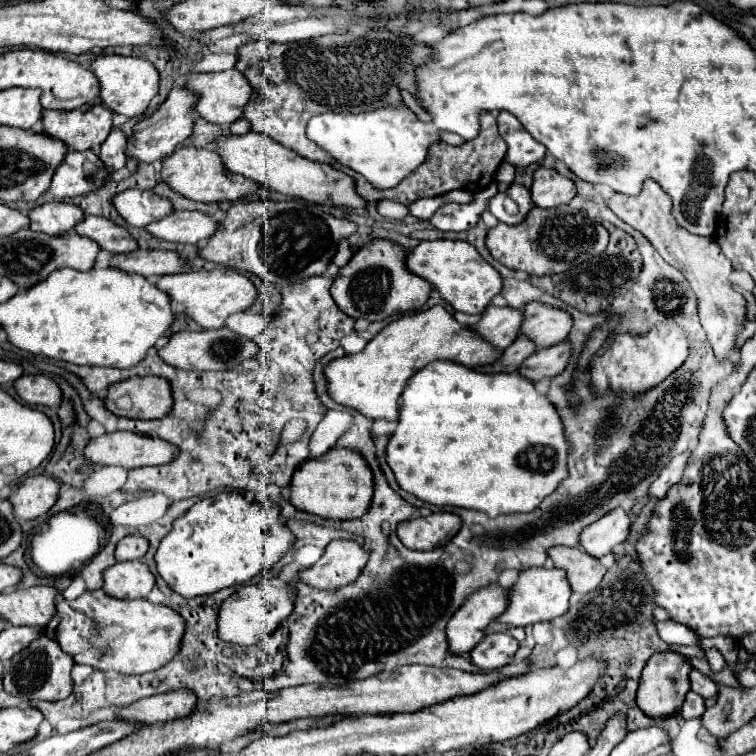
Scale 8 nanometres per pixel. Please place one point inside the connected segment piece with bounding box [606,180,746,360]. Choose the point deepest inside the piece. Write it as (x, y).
(722, 310)

